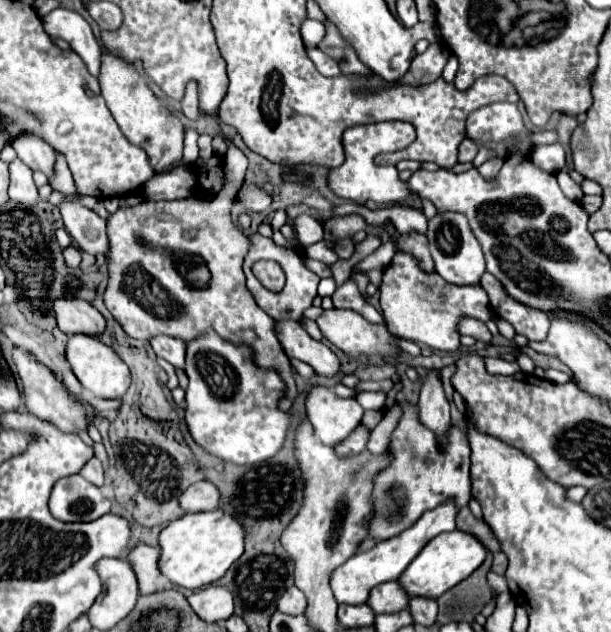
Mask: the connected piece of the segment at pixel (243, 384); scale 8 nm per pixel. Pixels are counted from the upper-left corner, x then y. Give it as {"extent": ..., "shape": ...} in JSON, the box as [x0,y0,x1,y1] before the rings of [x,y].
{"extent":[184,332,290,464],"shape":[[[206,332],[206,334],[200,336],[198,340],[188,342],[188,350],[186,350],[186,374],[188,374],[190,384],[188,384],[188,388],[186,388],[186,416],[184,416],[184,418],[186,418],[188,432],[192,434],[192,438],[196,440],[198,446],[202,446],[208,454],[214,454],[214,456],[218,456],[220,460],[230,462],[230,464],[256,464],[256,462],[262,462],[262,460],[274,456],[274,454],[280,450],[280,446],[282,446],[282,442],[284,442],[284,438],[286,438],[286,430],[288,430],[288,426],[290,426],[290,414],[278,410],[278,402],[282,400],[284,384],[282,384],[280,376],[278,376],[274,370],[262,370],[262,368],[258,368],[258,366],[252,362],[252,352],[250,352],[250,348],[246,348],[246,346],[234,346],[234,344],[230,344],[230,342],[222,340],[222,338],[218,338],[214,332]]]}

